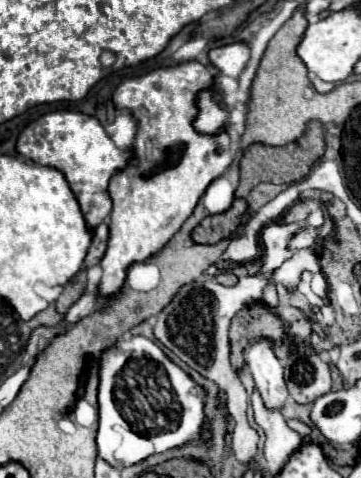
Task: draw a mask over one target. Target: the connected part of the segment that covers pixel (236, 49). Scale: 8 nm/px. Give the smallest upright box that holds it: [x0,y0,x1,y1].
[208,40,252,80]

